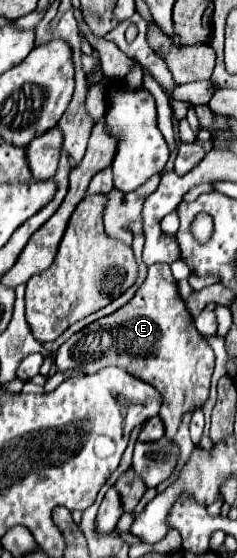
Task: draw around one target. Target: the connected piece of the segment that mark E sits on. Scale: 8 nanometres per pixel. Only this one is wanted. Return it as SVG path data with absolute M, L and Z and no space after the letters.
M150 265L144 285L128 305L90 323L72 335L56 353L58 371L76 369L92 375L108 365L116 365L134 377L148 381L158 393L162 393L160 417L166 425L166 437L174 437L186 411L202 407L208 399L214 351L196 331L194 319L178 293L170 265Z

